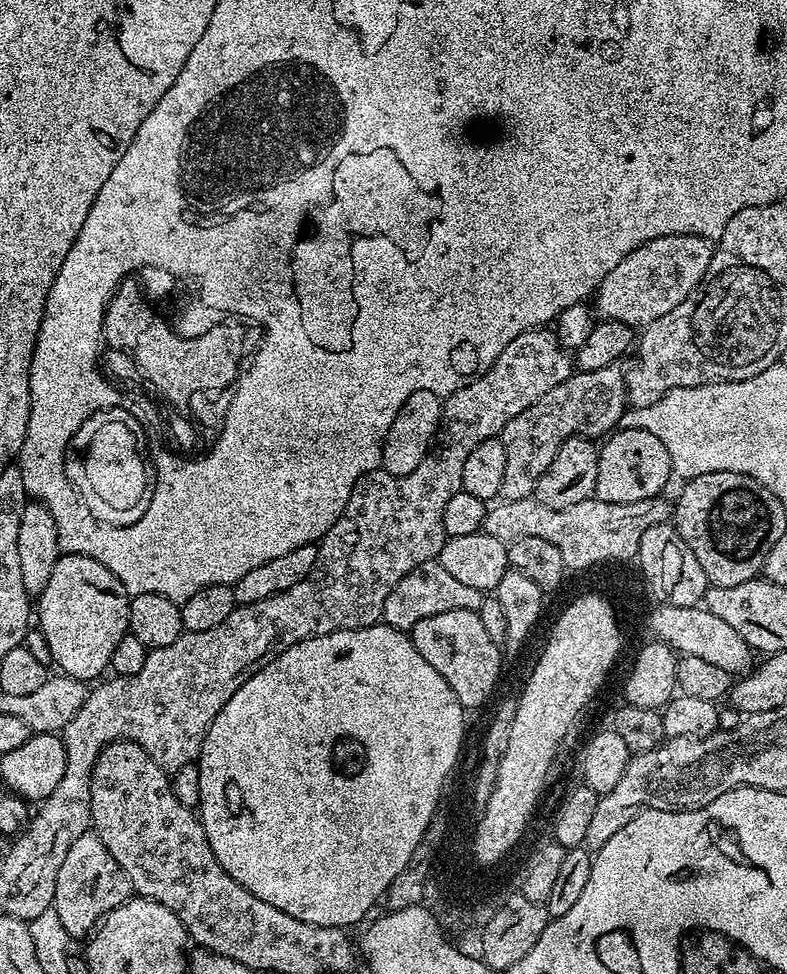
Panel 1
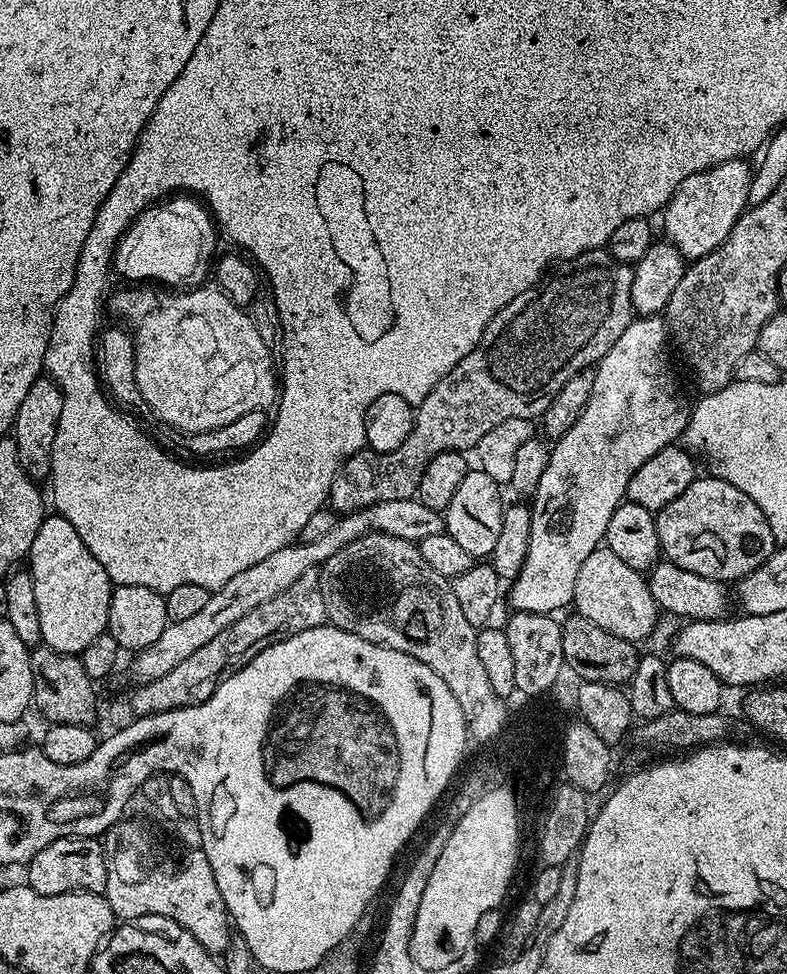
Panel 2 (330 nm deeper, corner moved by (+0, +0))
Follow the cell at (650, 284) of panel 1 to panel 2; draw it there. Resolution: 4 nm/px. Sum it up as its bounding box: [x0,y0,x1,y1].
[663,158,753,262]

